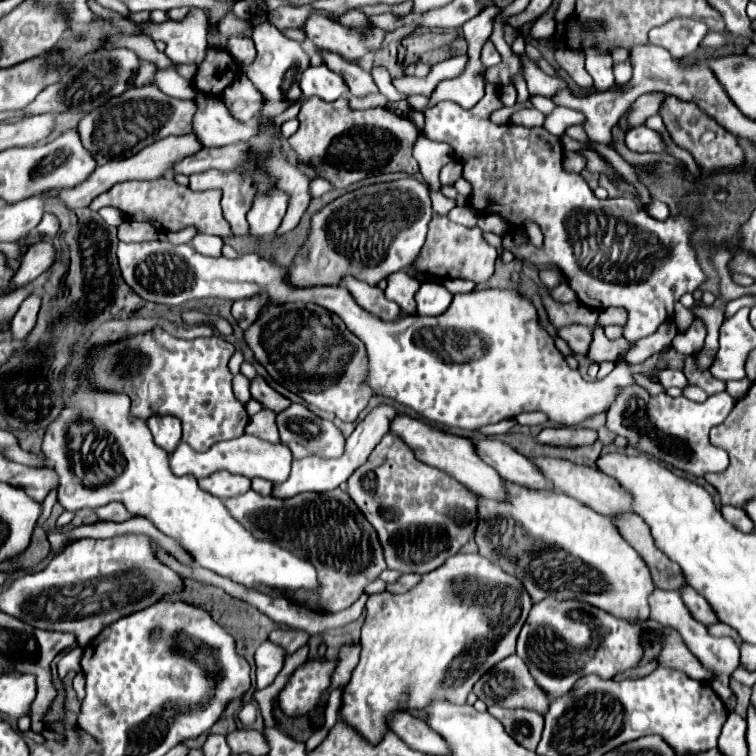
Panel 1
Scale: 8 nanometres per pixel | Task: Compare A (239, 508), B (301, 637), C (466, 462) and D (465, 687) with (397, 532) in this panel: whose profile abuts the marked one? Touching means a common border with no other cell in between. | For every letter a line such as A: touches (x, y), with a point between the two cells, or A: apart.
A: touches (371, 525)
B: apart
C: touches (431, 465)
D: touches (440, 565)

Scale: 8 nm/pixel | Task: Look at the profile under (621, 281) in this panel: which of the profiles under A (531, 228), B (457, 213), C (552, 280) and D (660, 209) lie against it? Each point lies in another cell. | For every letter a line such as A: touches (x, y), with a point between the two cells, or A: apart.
A: touches (539, 229)
B: touches (472, 208)
C: touches (559, 270)
D: touches (656, 218)

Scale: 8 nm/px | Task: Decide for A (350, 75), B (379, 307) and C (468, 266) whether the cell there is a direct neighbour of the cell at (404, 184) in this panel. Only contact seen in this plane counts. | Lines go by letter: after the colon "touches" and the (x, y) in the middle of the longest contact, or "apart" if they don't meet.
A: apart
B: touches (357, 279)
C: touches (425, 239)

